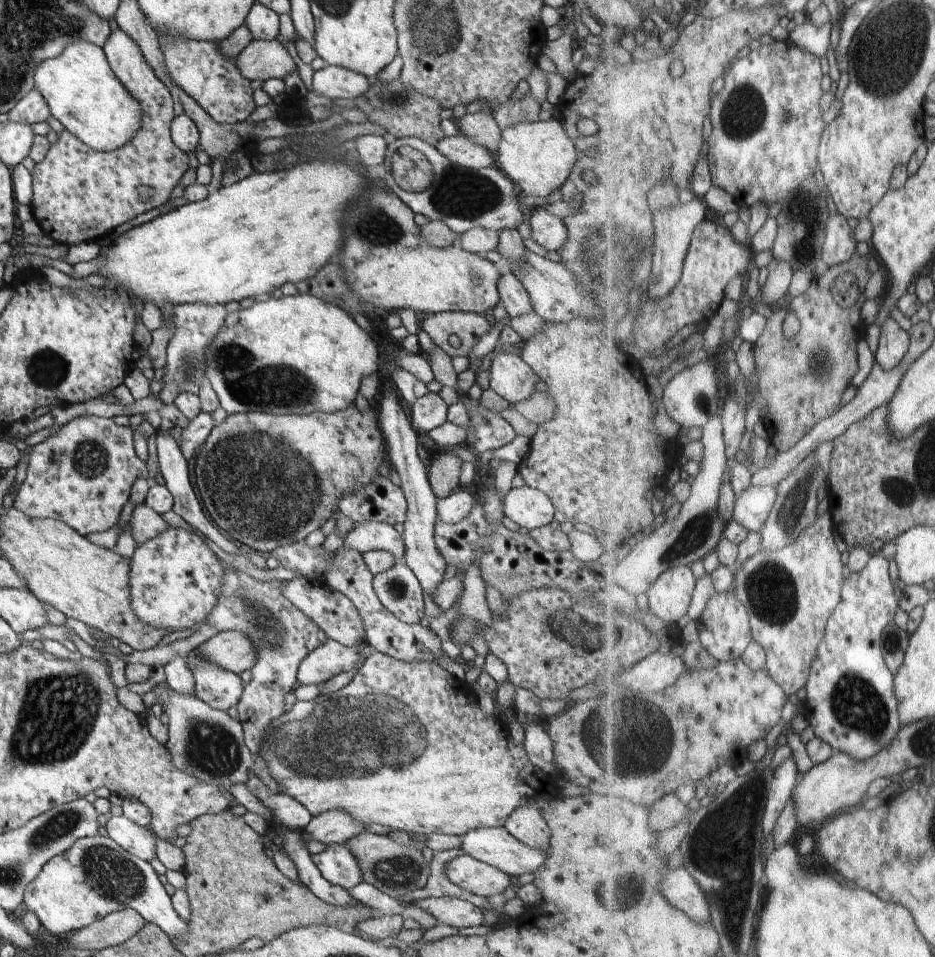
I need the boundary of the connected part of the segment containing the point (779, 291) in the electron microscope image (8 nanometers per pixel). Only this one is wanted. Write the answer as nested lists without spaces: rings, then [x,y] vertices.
[[[778,259],[772,263],[769,269],[770,275],[763,286],[761,298],[771,308],[773,304],[778,304],[784,296],[788,296],[796,270],[790,263]]]

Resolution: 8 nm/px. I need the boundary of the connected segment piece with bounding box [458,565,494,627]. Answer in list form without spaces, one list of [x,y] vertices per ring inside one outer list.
[[[472,565],[465,572],[463,580],[462,600],[459,607],[459,617],[472,617],[482,626],[492,626],[493,618],[485,599],[486,584],[480,577],[480,569]]]

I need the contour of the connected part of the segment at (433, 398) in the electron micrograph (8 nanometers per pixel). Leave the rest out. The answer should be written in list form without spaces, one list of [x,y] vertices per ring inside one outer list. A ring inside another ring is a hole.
[[[427,393],[411,404],[411,424],[418,433],[429,433],[446,422],[447,408],[438,393]]]

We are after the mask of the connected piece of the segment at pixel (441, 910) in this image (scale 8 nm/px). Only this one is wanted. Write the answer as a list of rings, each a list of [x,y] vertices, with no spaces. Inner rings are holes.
[[[427,897],[418,900],[416,904],[428,914],[432,914],[439,924],[454,928],[480,926],[484,922],[483,909],[458,897]]]

